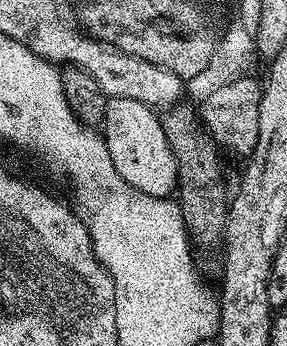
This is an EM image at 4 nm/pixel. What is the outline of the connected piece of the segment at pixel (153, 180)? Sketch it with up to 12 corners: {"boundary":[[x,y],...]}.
{"boundary":[[110,99],[104,138],[116,173],[157,199],[178,162],[159,112]]}

